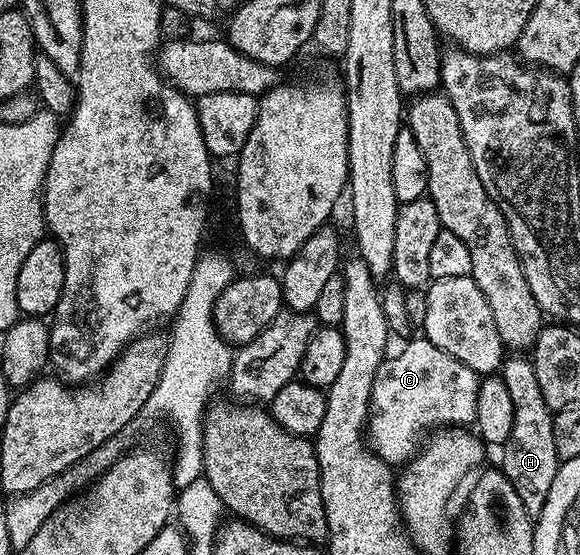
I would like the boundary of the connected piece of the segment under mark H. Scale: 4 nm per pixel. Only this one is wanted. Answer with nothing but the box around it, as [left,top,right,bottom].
[500,357,560,520]

